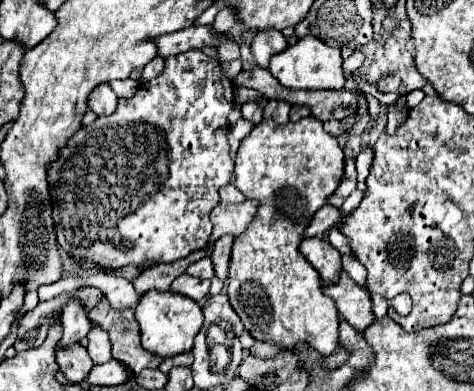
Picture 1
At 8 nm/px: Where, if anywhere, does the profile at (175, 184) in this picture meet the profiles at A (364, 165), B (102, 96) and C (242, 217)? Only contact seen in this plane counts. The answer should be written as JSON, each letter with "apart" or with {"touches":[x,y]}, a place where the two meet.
{"A":"apart","B":{"touches":[112,112]},"C":{"touches":[211,223]}}

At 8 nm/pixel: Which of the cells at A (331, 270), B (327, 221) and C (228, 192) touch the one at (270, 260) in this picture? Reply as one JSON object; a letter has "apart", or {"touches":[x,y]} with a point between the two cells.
{"A":{"touches":[309,261]},"B":{"touches":[312,218]},"C":{"touches":[239,190]}}

